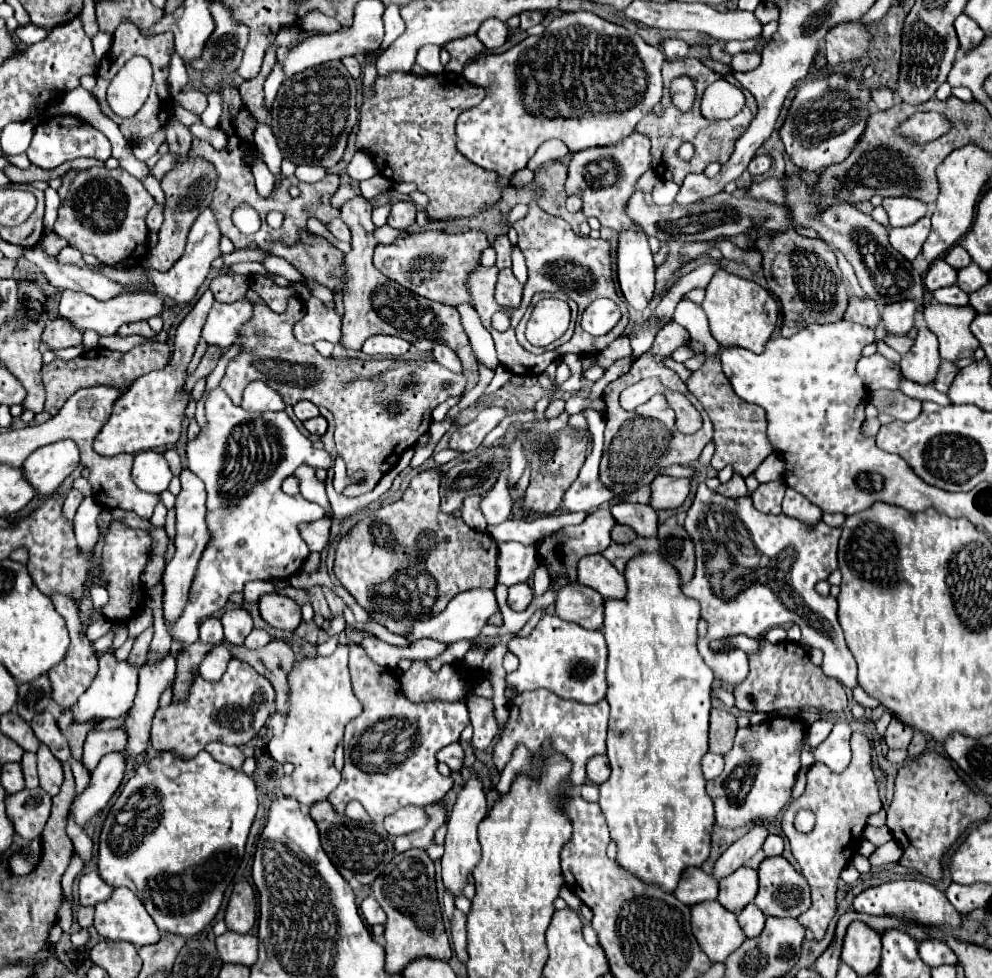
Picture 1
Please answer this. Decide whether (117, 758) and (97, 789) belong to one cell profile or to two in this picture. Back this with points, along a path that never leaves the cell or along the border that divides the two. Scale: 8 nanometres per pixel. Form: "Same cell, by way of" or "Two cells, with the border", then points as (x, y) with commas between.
Same cell, by way of (99, 780)

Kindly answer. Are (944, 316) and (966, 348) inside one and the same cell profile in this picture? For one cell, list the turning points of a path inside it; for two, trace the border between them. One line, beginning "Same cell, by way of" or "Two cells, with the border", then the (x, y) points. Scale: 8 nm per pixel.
Same cell, by way of (963, 336)

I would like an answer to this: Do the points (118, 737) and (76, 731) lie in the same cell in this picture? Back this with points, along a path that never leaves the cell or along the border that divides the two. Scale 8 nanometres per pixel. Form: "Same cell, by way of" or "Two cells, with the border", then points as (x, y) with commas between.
Two cells, with the border (82, 761), (84, 742), (86, 736), (91, 731)

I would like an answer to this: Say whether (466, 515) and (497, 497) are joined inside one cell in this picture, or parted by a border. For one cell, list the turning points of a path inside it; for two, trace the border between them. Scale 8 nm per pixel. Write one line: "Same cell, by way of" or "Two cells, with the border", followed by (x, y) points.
Two cells, with the border (484, 494), (484, 498), (481, 499), (480, 506), (481, 511), (483, 512), (485, 519), (487, 520), (488, 528)

